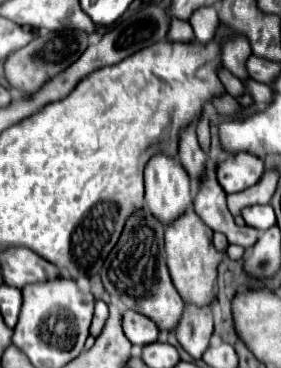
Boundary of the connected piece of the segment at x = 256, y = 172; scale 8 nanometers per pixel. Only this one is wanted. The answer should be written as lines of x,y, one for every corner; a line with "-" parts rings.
238,153
218,165
218,181
226,193
240,193
256,185
264,175
262,159
250,153

